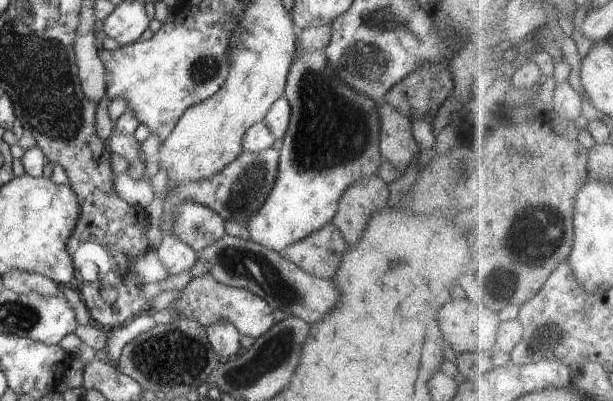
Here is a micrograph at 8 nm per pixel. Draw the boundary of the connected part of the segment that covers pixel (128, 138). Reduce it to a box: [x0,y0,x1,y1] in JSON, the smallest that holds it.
[107,128,146,179]

